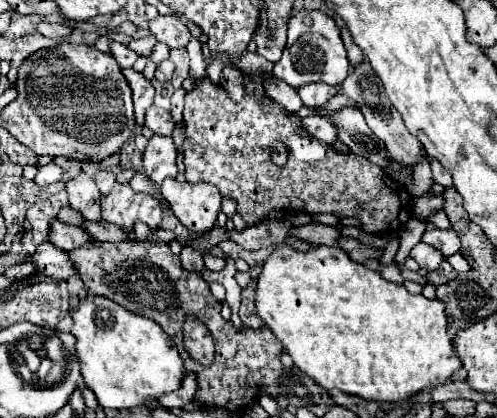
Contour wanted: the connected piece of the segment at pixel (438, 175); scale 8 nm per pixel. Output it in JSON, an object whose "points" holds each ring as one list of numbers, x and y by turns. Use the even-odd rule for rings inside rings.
{"points":[[435,158,431,160,431,170,433,170,433,180,435,180,435,182,439,182,439,184,445,186,445,188,447,188,447,186,453,186,453,180,451,180,449,172,447,172]]}

